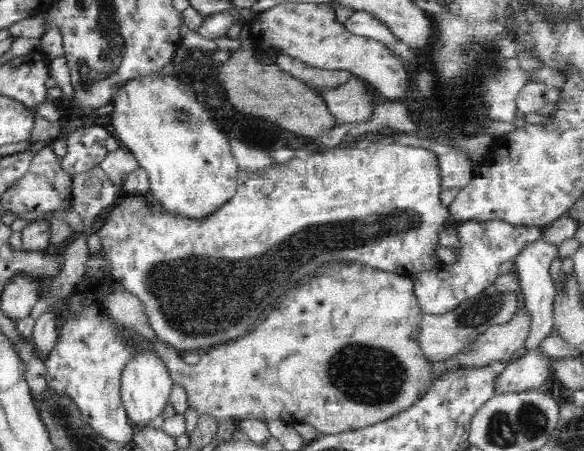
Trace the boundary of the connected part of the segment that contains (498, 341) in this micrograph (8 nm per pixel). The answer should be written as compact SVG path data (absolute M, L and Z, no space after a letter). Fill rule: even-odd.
M527 306L517 309L515 315L507 323L497 324L491 327L491 329L487 329L487 331L479 337L478 341L475 341L471 353L463 353L463 355L453 357L453 359L447 359L447 361L435 362L434 377L431 377L431 381L433 381L435 377L438 377L441 372L449 368L454 368L455 366L463 365L463 368L470 368L487 365L492 361L502 360L503 358L511 360L513 353L519 351L519 349L524 346L530 333L531 321L533 321L533 318L531 318L531 312L527 309Z

